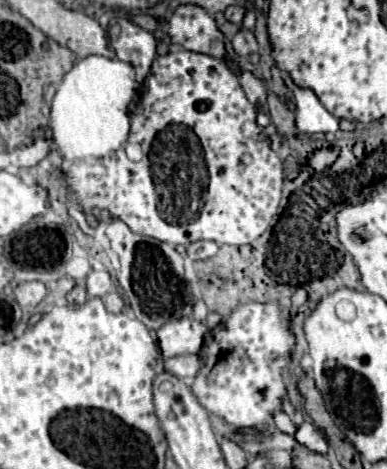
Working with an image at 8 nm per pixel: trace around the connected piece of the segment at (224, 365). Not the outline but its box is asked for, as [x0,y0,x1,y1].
[191,303,295,429]

